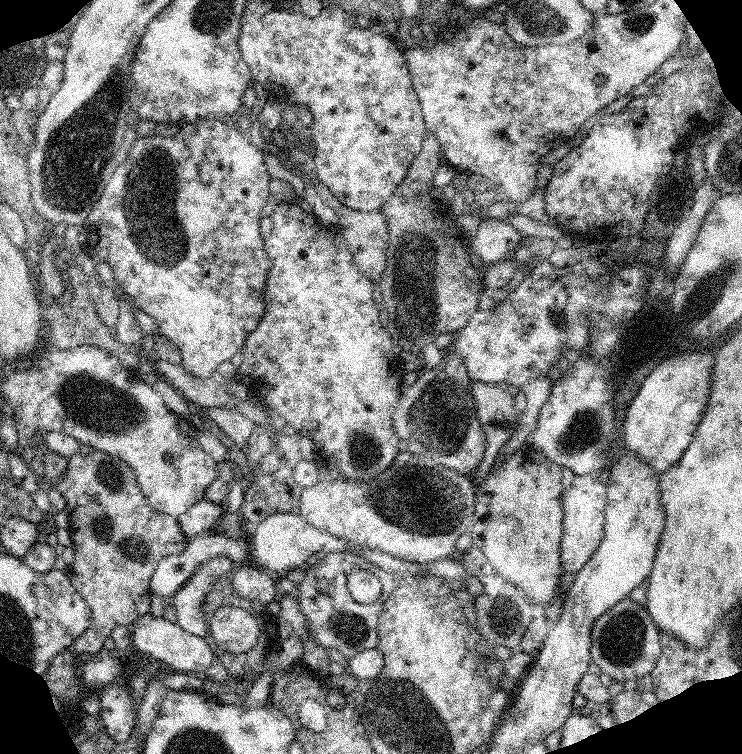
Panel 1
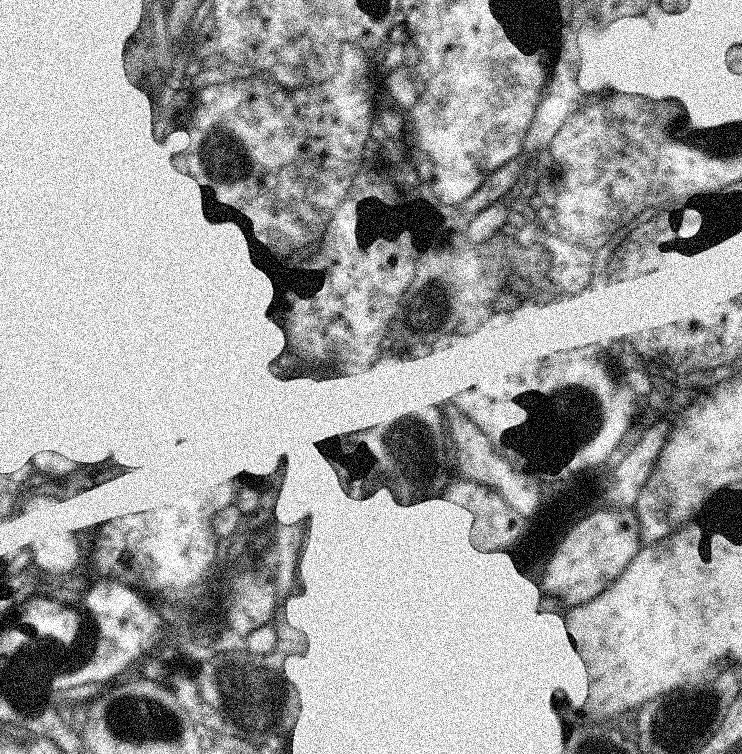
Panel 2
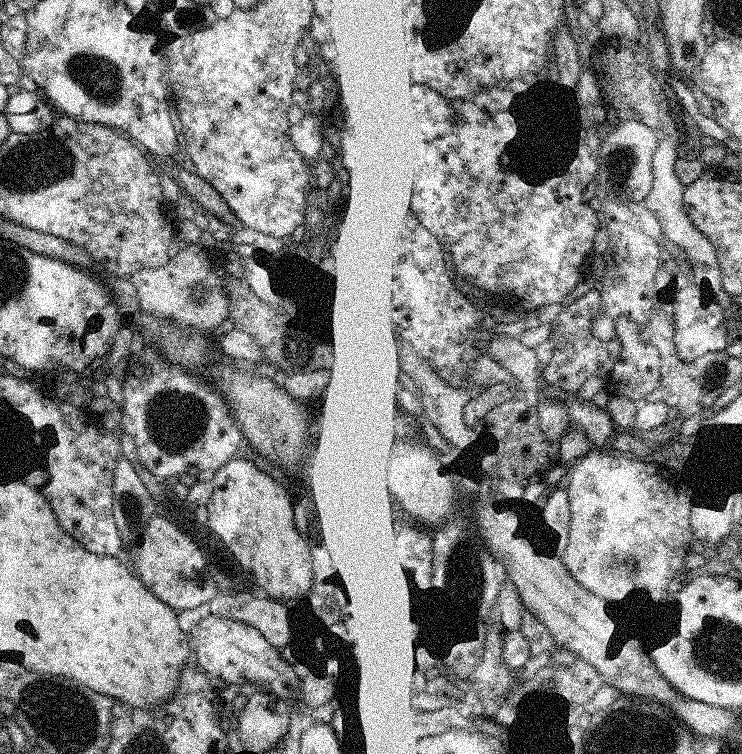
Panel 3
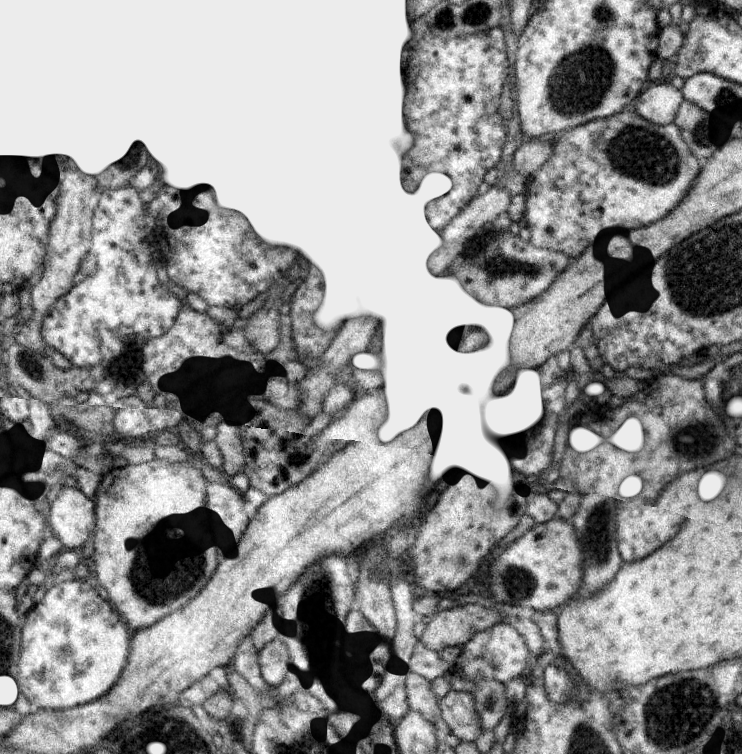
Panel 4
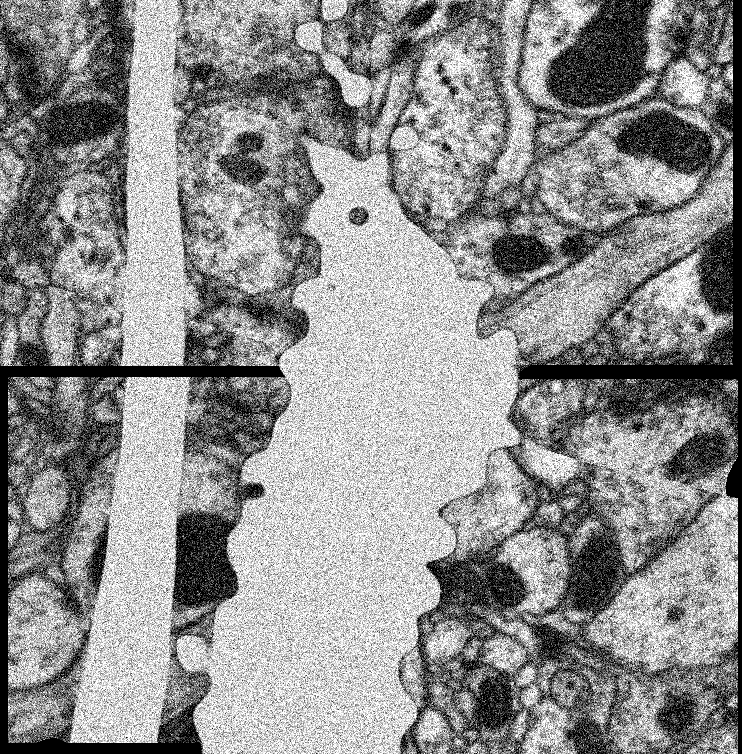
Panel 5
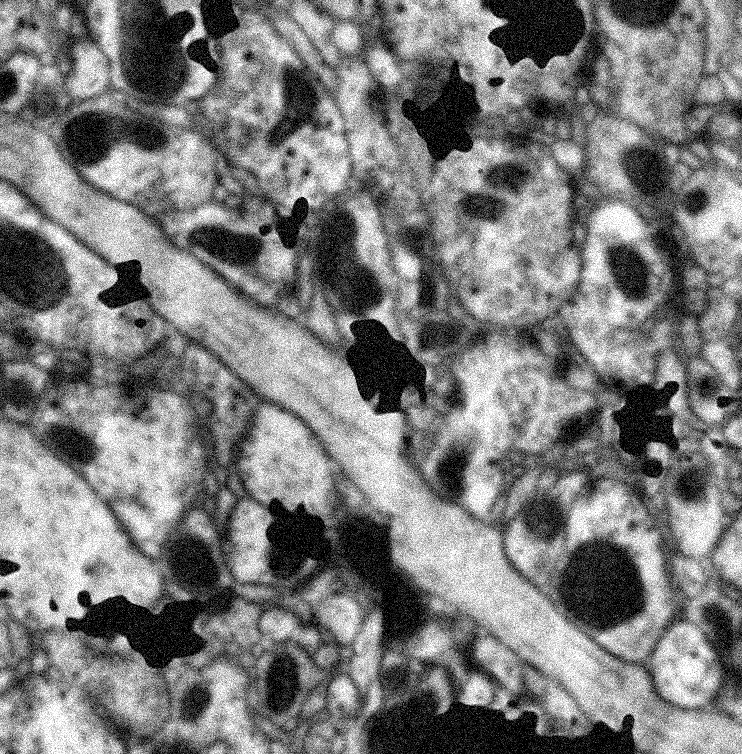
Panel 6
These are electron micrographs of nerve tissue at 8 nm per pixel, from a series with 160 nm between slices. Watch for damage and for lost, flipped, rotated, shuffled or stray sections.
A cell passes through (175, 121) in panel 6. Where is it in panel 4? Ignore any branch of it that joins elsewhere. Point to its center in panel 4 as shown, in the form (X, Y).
(528, 159)

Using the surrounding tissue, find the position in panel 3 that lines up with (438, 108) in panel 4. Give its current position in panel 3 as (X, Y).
(246, 112)

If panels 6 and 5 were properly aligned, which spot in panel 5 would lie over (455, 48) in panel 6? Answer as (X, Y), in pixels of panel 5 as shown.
(286, 52)

